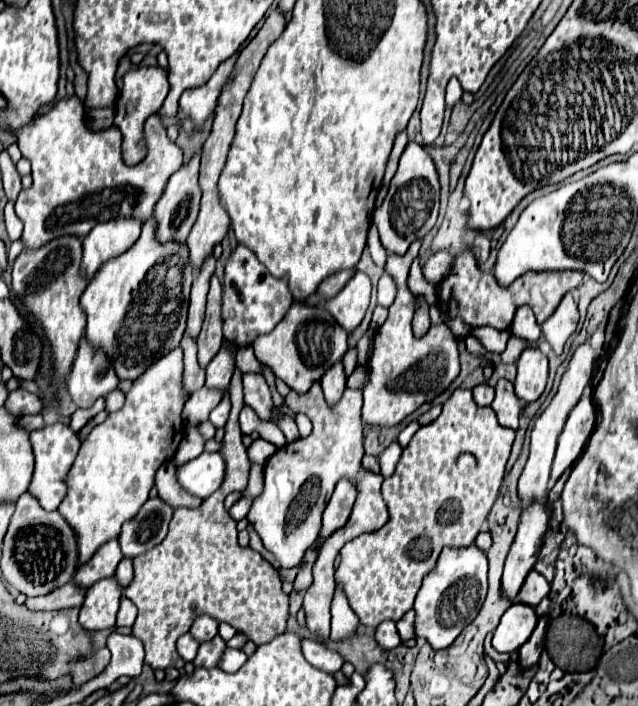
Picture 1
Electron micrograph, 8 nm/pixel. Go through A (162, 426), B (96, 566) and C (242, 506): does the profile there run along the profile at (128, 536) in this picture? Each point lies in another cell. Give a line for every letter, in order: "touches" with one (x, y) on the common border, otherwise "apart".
A: touches (138, 509)
B: touches (121, 550)
C: apart

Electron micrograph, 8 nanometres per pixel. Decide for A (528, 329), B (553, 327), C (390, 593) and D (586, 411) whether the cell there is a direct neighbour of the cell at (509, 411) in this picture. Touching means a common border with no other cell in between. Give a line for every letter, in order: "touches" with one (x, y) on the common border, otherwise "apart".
A: apart
B: apart
C: touches (499, 423)
D: apart

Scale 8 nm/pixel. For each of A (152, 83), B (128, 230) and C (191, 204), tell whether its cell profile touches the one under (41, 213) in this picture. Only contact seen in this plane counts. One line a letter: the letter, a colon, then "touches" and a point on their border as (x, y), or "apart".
A: touches (144, 140)
B: touches (112, 219)
C: touches (165, 188)

